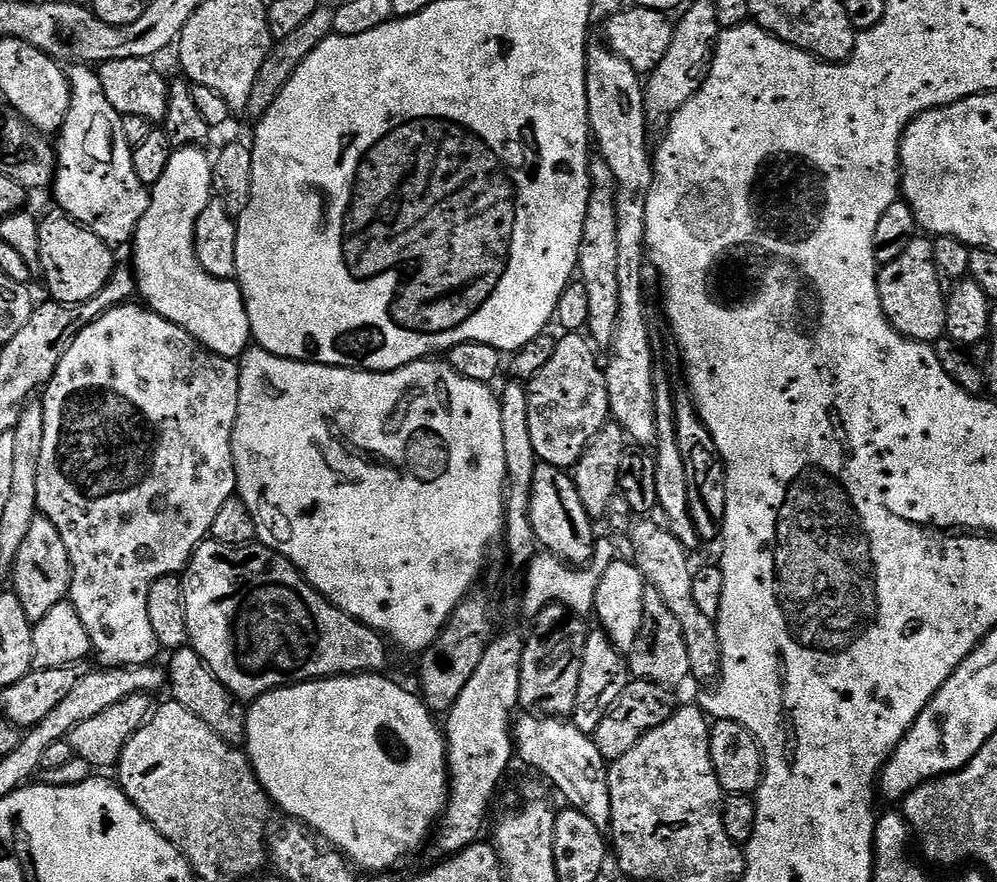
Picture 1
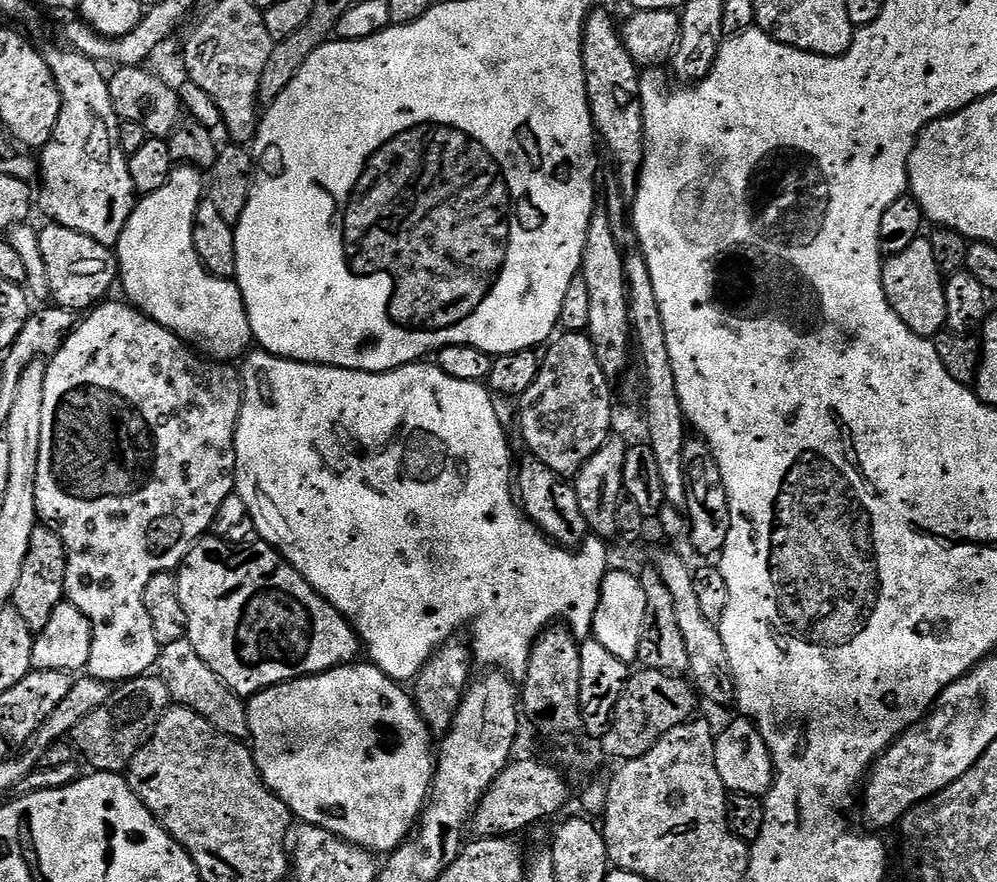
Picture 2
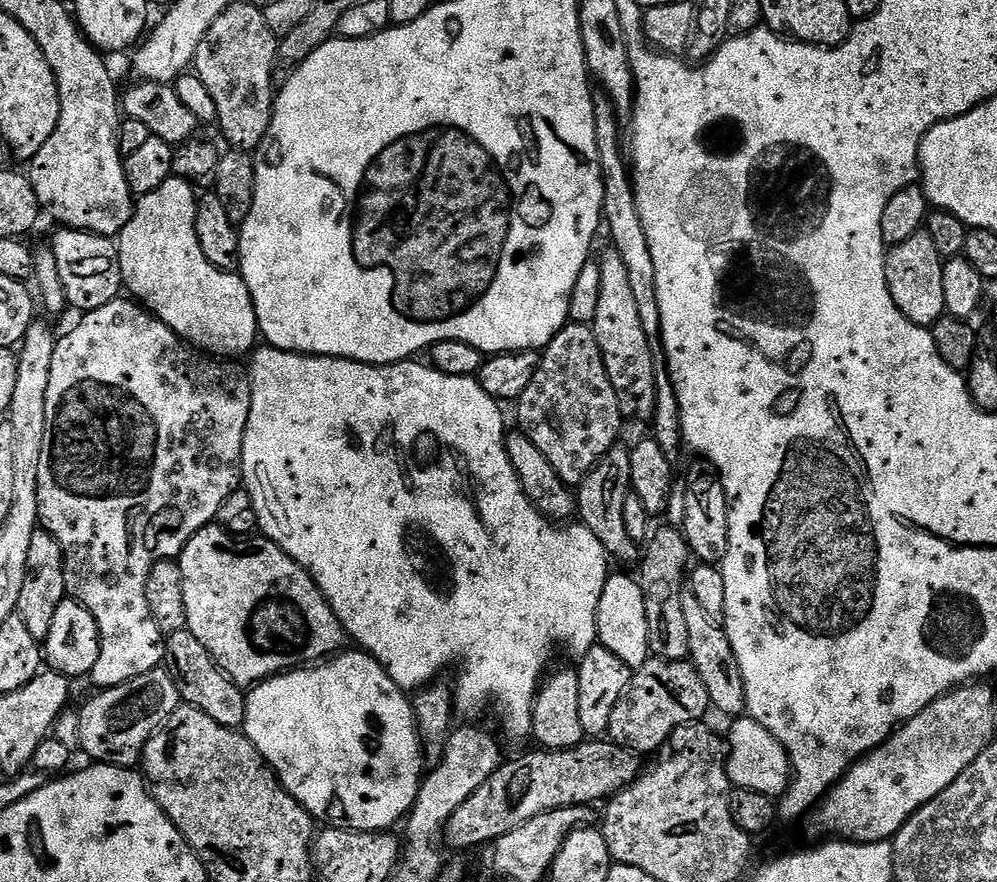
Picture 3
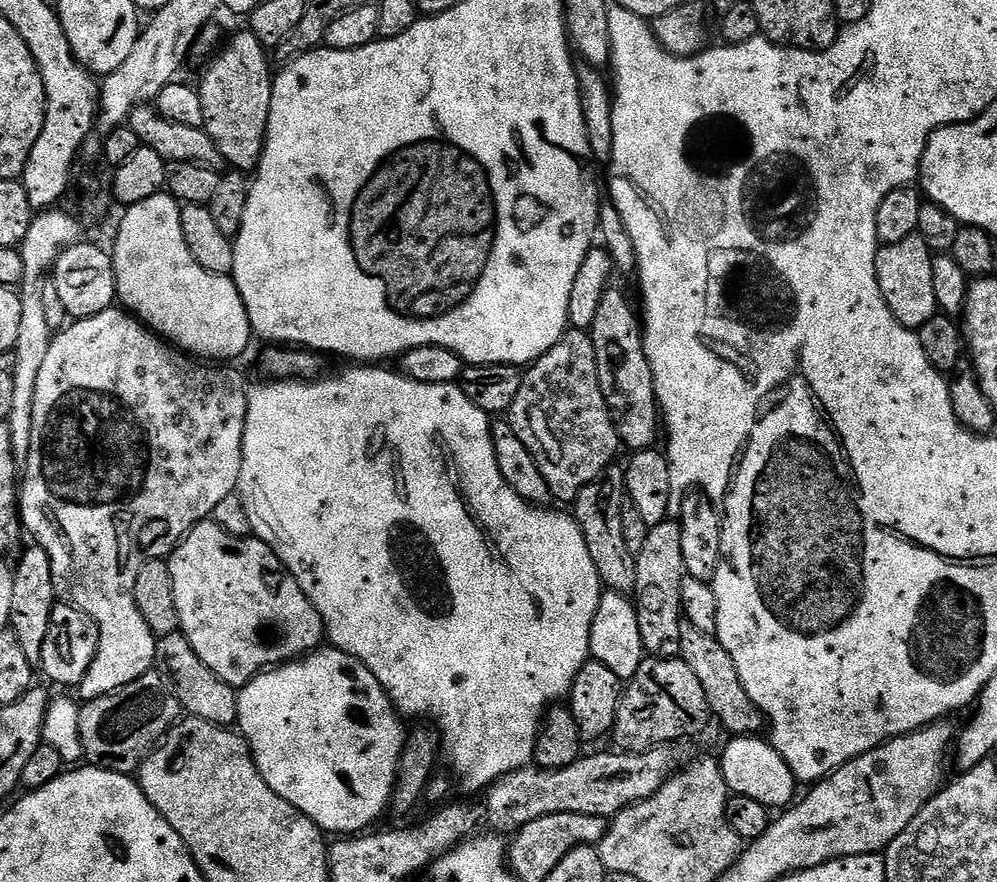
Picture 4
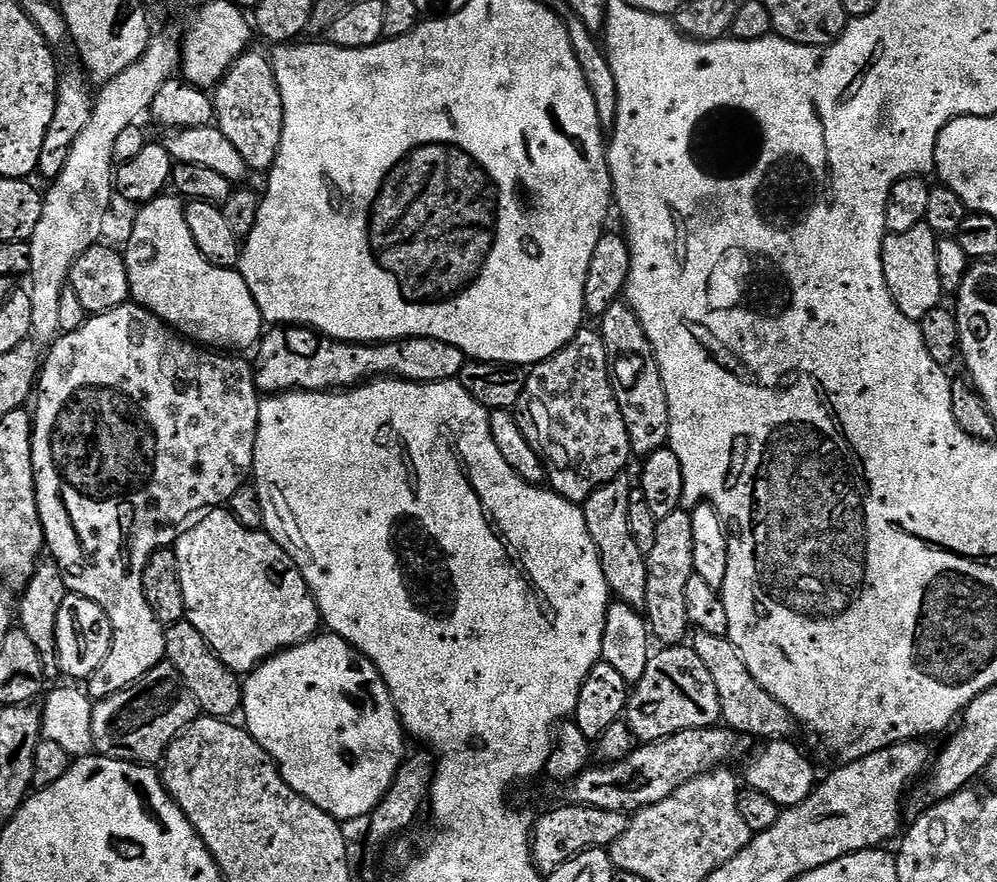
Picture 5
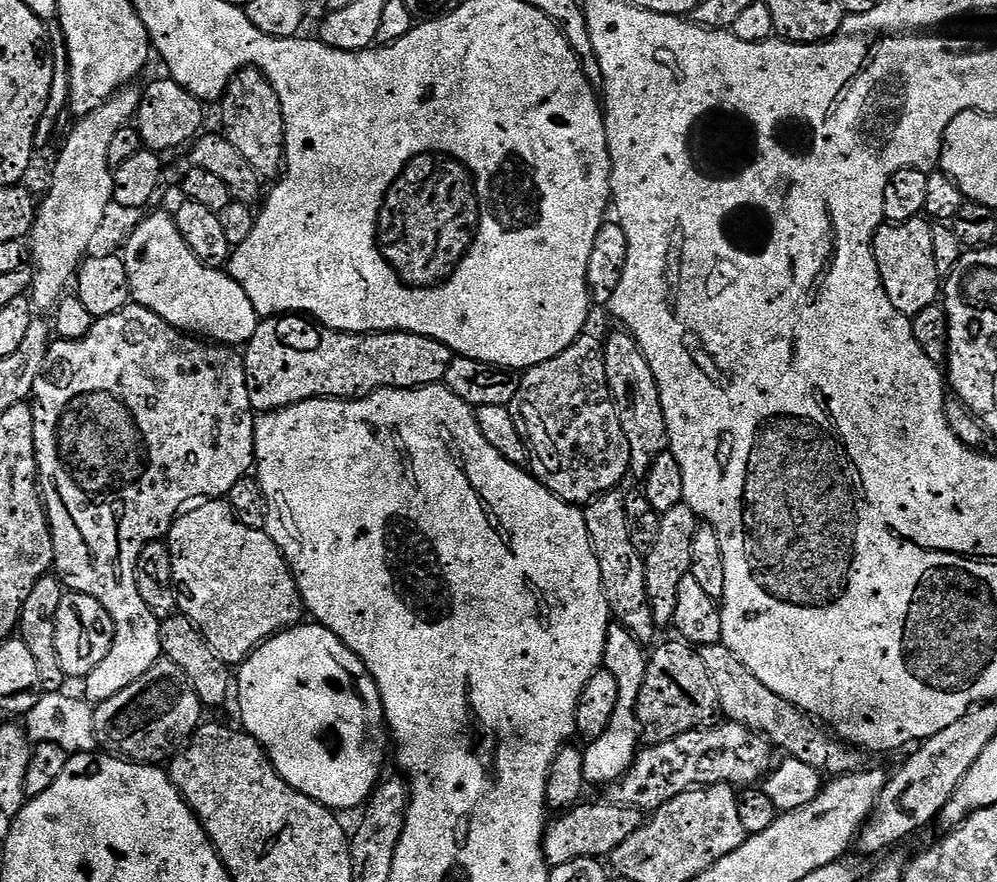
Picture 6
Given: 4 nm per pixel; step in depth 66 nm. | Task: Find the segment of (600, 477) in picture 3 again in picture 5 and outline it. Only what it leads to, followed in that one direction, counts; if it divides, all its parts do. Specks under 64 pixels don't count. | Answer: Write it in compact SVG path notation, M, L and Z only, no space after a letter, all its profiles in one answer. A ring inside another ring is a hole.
M617 478L594 490L594 494L590 494L590 498L584 501L582 507L590 538L598 550L602 574L606 574L609 593L614 594L615 599L621 604L640 606L646 598L648 565L646 556L639 553L634 544L627 522L628 506L633 500L634 494L628 489L627 482L624 478Z

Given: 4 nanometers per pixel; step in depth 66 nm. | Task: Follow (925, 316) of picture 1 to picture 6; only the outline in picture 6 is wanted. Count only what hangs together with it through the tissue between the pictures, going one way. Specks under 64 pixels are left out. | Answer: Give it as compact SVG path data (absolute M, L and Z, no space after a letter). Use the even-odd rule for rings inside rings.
M927 219L881 224L876 237L872 239L872 253L880 280L884 283L886 298L894 302L894 310L911 318L926 310L926 306L937 303L942 292L942 274L938 270L938 262L934 262L932 224Z

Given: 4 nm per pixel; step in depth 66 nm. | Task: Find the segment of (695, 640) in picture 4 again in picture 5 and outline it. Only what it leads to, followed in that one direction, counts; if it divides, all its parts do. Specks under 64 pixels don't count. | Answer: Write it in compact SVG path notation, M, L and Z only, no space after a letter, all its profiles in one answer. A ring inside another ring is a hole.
M701 635L699 639L694 647L698 658L702 658L702 666L706 666L710 678L714 678L723 723L737 734L745 732L748 736L757 736L760 742L788 740L794 729L791 714L748 673L746 662L742 662L736 647L723 636Z

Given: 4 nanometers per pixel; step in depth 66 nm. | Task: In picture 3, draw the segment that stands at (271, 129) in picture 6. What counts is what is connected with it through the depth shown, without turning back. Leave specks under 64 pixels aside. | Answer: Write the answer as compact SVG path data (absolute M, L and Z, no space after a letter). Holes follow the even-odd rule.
M234 2L206 30L206 36L196 50L194 75L210 90L210 98L214 98L216 107L215 123L220 123L220 132L228 139L227 147L249 154L255 153L268 132L272 121L272 106L274 103L274 84L272 88L272 71L278 68L276 51L280 49L280 40L266 26L263 7L255 8L252 4Z

